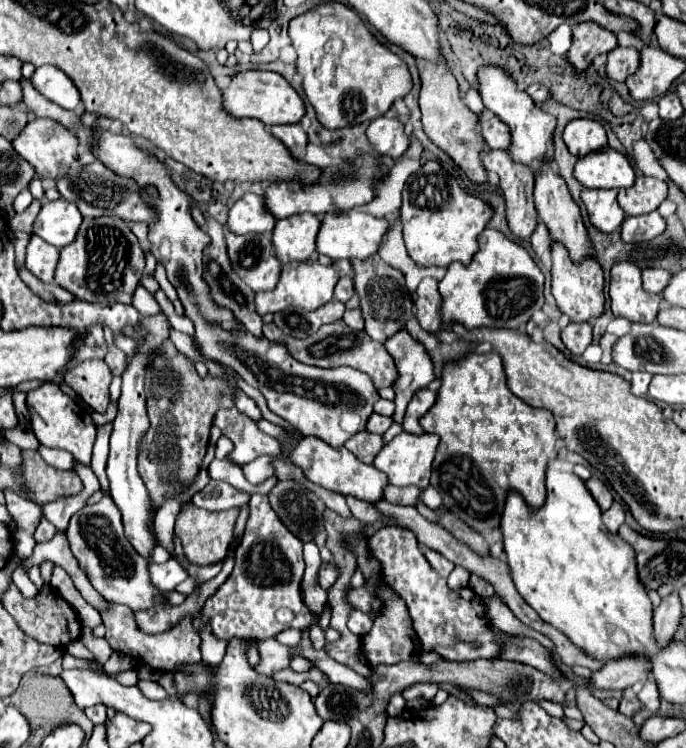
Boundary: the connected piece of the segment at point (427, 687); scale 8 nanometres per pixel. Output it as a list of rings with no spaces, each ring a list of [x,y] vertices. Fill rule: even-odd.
[[[416,683],[416,685],[410,685],[408,689],[404,689],[404,691],[402,691],[402,697],[404,697],[406,701],[418,699],[418,697],[430,701],[430,699],[436,695],[436,691],[438,691],[438,687],[436,687],[434,683]]]

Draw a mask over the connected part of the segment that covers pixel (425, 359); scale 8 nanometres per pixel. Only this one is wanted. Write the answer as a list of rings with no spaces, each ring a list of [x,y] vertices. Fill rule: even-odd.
[[[406,329],[398,331],[392,339],[388,339],[384,347],[388,349],[390,355],[394,355],[396,369],[398,369],[398,379],[392,385],[396,391],[396,399],[394,399],[396,411],[392,419],[396,423],[402,423],[406,405],[410,403],[412,395],[434,379],[434,367],[424,345],[416,341]]]

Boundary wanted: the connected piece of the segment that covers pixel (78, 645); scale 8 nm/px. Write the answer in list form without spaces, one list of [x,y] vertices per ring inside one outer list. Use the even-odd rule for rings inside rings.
[[[72,641],[72,643],[66,647],[66,651],[68,651],[70,655],[78,657],[78,659],[84,659],[84,661],[94,661],[94,655],[86,649],[86,645],[84,645],[82,641]]]

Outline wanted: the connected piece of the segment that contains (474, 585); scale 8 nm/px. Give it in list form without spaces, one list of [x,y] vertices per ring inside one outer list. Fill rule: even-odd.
[[[472,574],[470,576],[469,585],[477,595],[482,597],[490,597],[495,594],[492,585],[477,575]]]

